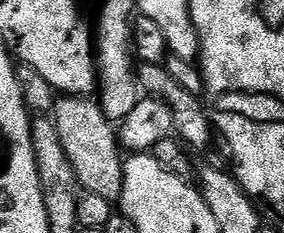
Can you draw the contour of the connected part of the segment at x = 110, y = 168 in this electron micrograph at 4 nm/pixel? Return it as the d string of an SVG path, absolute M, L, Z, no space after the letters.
M88 96L61 97L56 104L54 121L81 187L89 194L106 196L106 200L113 204L119 203L124 191L126 158L122 153L117 127L104 114L99 101Z

